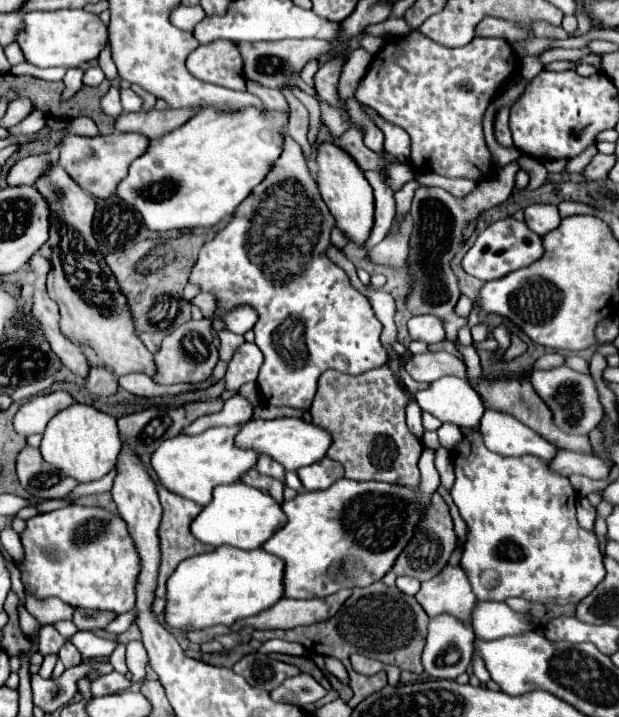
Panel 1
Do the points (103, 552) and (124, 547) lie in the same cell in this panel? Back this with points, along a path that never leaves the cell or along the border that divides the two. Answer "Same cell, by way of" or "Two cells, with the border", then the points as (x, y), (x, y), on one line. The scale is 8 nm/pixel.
Same cell, by way of (101, 542)

